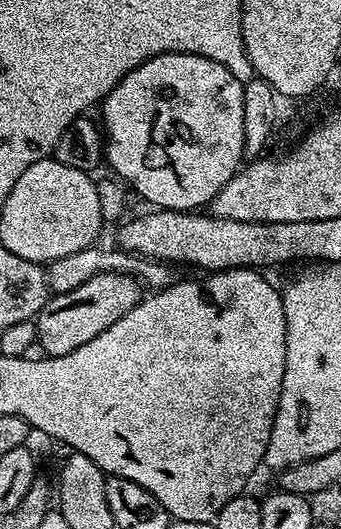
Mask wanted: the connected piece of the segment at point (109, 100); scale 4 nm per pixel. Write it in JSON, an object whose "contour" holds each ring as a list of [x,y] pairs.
{"contour":[[[162,54],[145,60],[119,81],[101,103],[105,162],[132,191],[165,210],[198,211],[215,199],[240,169],[243,157],[243,82],[240,75],[196,54]]]}

